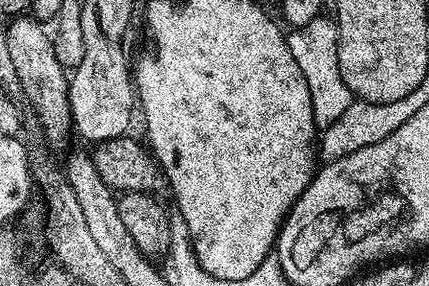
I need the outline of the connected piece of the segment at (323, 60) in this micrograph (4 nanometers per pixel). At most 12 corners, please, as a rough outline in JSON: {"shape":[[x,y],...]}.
{"shape":[[337,23],[287,34],[311,92],[313,120],[335,124],[355,100],[339,72]]}

